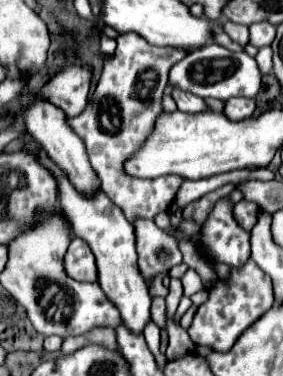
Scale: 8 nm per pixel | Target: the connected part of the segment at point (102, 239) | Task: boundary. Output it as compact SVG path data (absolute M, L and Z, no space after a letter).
M22 133L22 137L26 139L26 149L28 151L38 151L40 161L54 173L58 187L60 187L60 207L64 213L68 213L68 219L72 221L72 231L76 237L84 239L92 253L96 255L96 265L98 265L98 283L104 291L104 295L108 297L108 301L112 301L116 305L116 309L120 311L122 323L132 331L132 333L142 333L146 323L150 321L150 291L148 285L144 281L144 277L140 277L140 269L138 269L138 255L136 255L136 241L134 241L134 227L132 223L124 217L122 209L116 207L102 191L98 191L94 195L94 199L80 195L72 183L68 181L68 177L46 157L46 153L40 149L40 145L28 135Z

